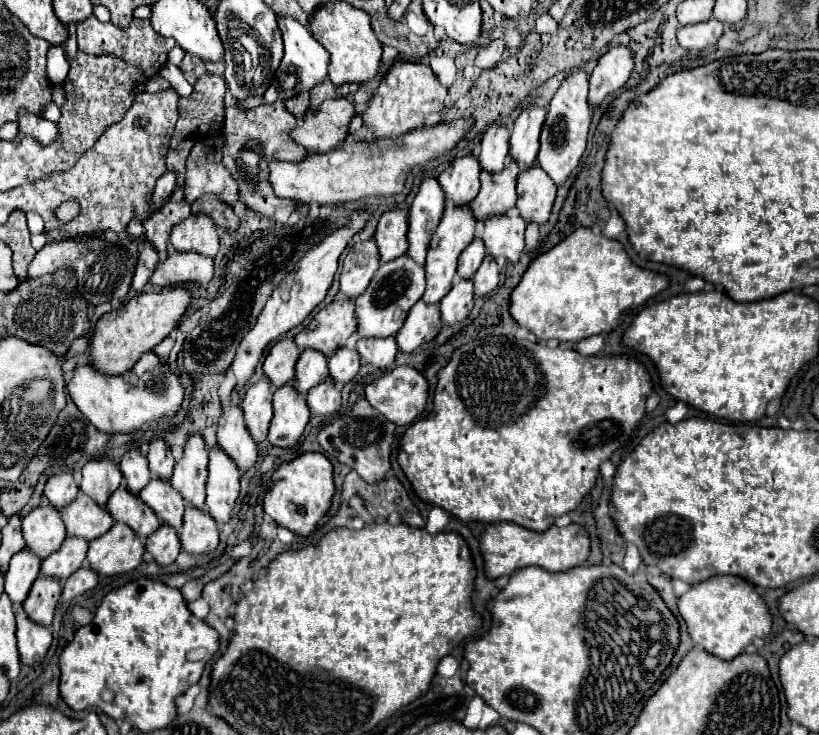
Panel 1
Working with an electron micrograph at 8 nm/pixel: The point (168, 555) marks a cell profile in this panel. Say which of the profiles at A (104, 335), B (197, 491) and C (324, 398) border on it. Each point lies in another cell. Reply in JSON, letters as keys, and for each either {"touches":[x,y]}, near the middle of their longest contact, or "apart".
{"A":"apart","B":"apart","C":"apart"}

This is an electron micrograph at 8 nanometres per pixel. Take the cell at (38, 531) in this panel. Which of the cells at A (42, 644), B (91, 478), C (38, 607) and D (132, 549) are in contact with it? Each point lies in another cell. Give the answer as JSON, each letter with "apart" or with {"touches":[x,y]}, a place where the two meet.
{"A":"apart","B":"apart","C":"apart","D":"apart"}

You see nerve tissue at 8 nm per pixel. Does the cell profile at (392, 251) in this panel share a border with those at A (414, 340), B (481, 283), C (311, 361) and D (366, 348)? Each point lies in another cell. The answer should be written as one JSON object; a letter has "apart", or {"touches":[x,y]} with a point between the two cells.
{"A":"apart","B":"apart","C":"apart","D":"apart"}

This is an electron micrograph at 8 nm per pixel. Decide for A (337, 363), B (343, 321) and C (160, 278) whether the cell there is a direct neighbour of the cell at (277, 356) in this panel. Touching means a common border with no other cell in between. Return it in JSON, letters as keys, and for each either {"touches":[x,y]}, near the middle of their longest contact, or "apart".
{"A":"apart","B":{"touches":[295,343]},"C":"apart"}

